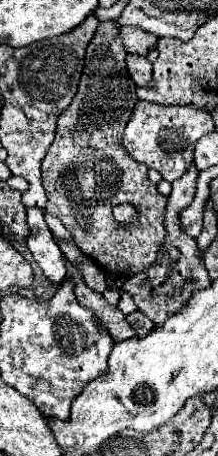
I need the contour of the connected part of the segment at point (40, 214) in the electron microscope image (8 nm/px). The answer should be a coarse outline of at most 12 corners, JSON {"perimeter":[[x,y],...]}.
{"perimeter":[[27,207],[27,247],[53,283],[65,277],[63,253],[45,209]]}

